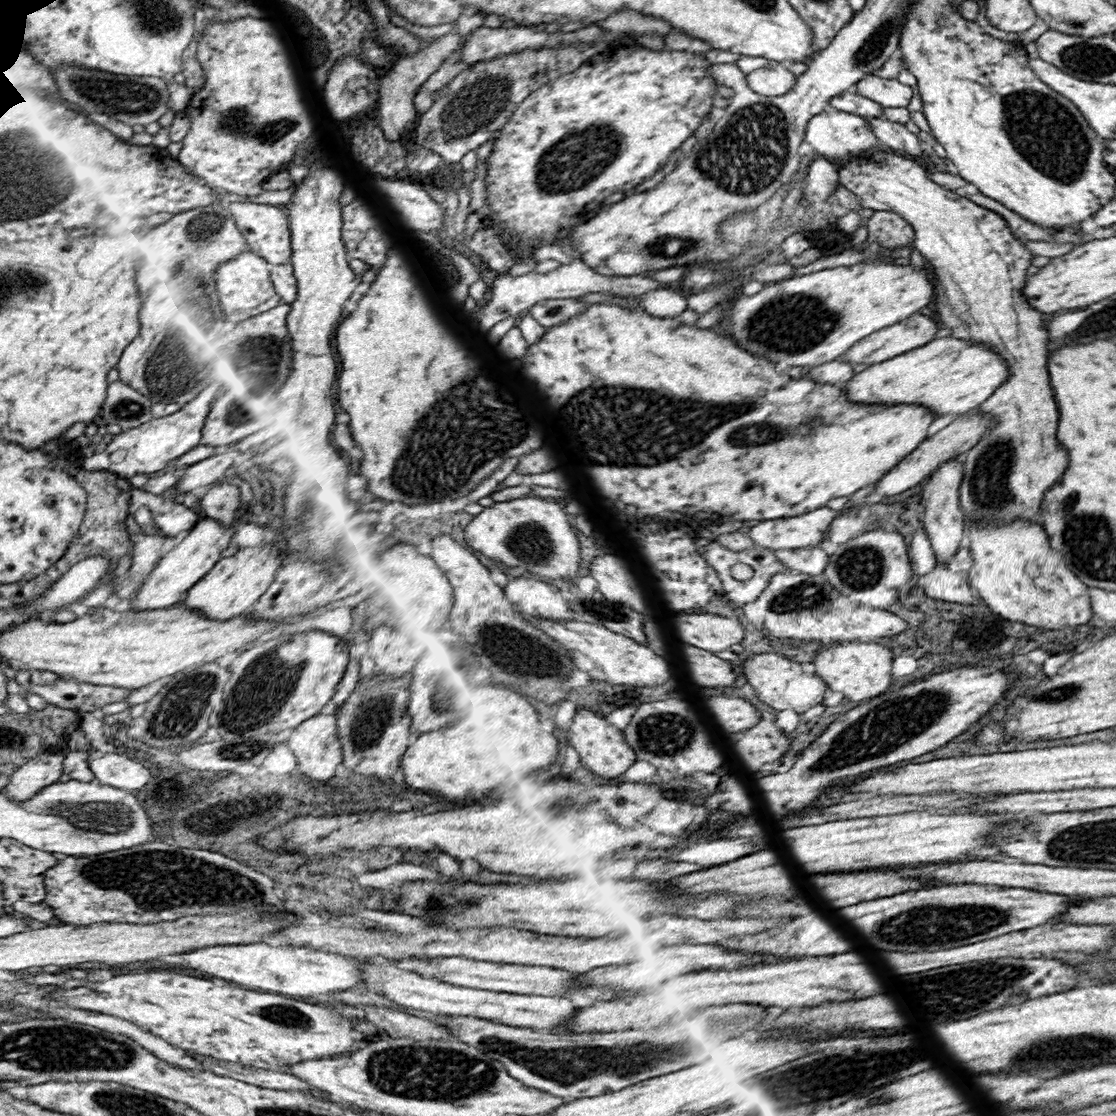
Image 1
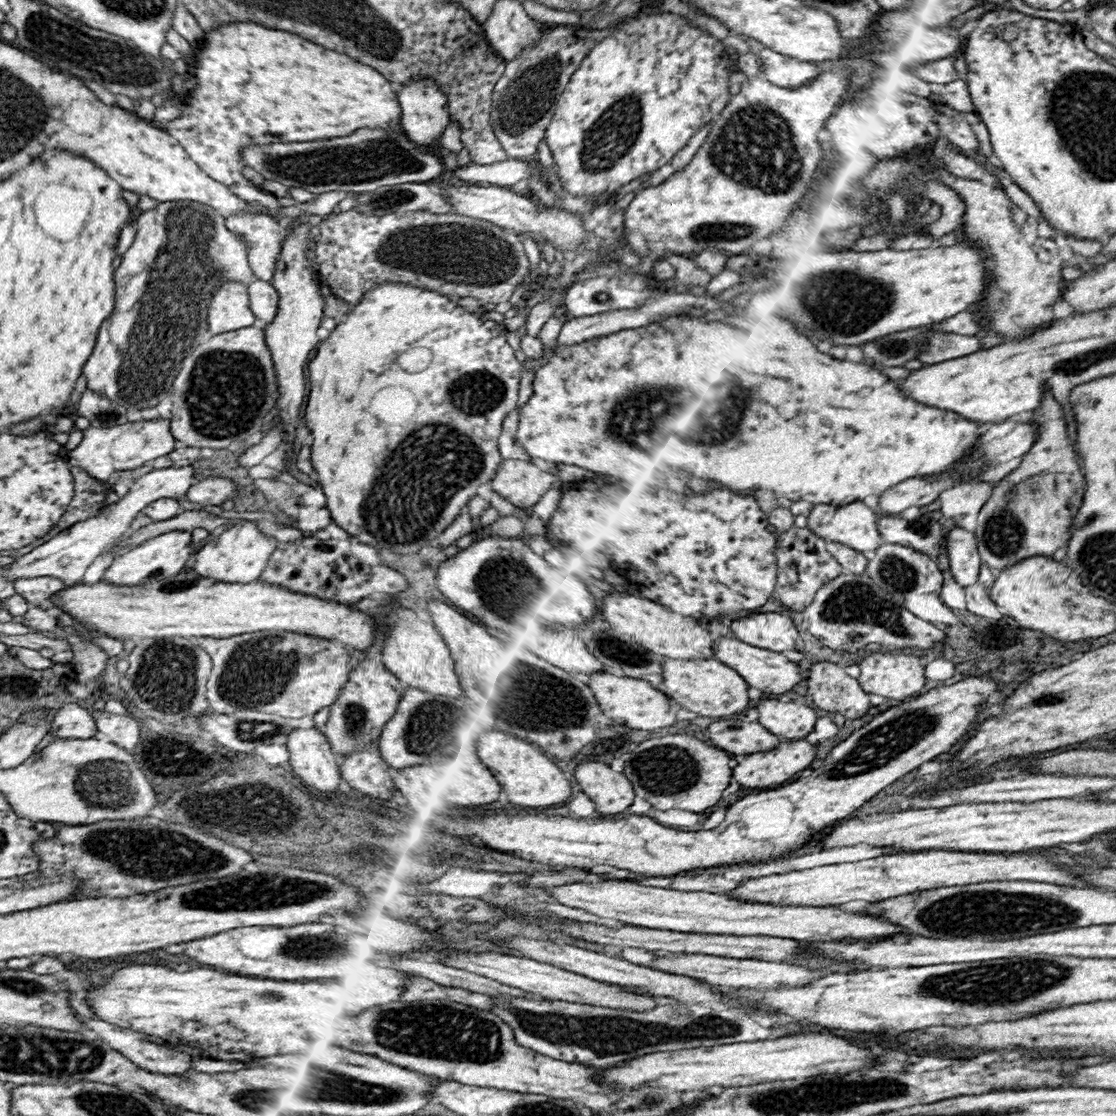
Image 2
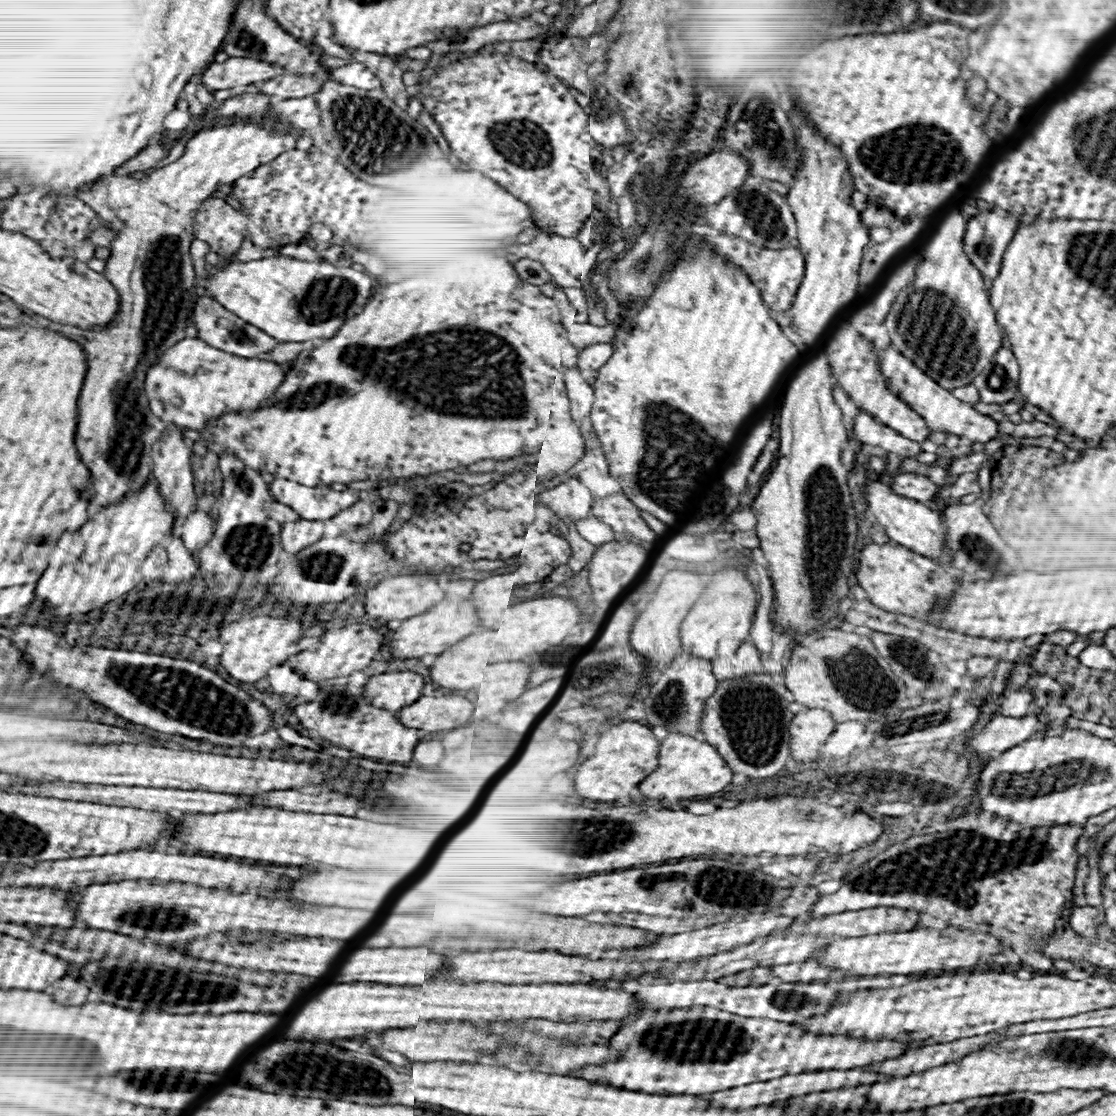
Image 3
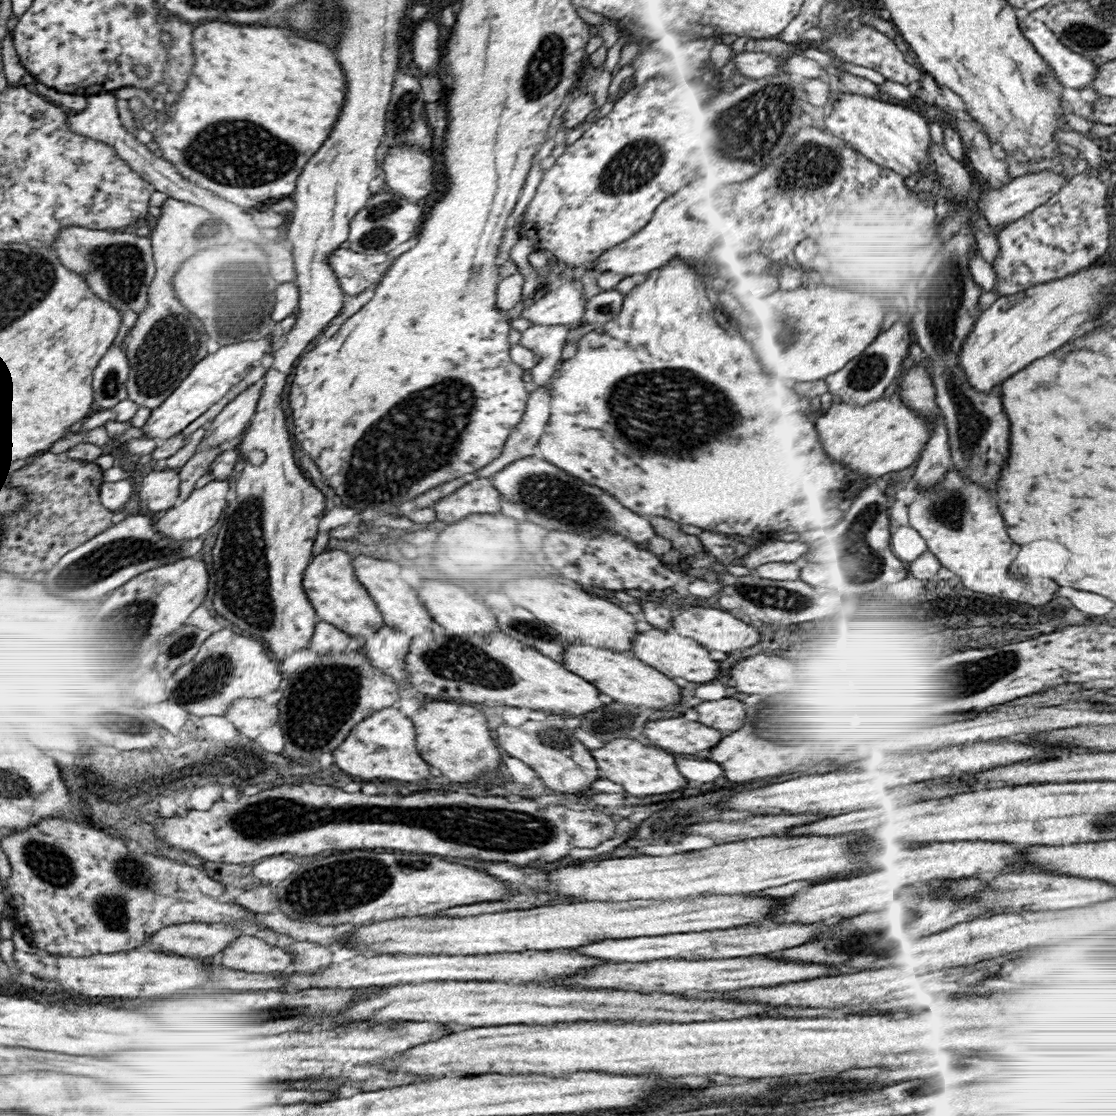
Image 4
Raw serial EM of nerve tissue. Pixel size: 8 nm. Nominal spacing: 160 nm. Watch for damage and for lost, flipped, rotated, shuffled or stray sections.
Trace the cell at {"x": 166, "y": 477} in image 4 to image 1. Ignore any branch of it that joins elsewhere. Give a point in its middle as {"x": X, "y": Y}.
{"x": 220, "y": 500}

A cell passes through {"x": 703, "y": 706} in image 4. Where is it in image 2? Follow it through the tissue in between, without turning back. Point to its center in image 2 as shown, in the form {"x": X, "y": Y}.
{"x": 791, "y": 721}

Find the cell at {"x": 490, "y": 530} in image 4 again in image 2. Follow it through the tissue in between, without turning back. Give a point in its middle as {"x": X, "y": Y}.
{"x": 510, "y": 587}

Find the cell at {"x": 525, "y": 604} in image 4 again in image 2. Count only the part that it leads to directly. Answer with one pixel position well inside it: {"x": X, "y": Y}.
{"x": 670, "y": 635}

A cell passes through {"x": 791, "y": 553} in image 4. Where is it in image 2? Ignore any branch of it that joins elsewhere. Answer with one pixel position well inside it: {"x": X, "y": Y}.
{"x": 853, "y": 525}

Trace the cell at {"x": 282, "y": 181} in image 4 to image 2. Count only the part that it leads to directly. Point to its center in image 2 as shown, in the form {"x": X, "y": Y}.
{"x": 267, "y": 84}

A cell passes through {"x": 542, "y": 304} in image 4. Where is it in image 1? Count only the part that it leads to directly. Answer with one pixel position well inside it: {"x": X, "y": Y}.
{"x": 510, "y": 296}

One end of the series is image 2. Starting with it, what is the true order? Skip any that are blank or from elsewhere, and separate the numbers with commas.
2, 1, 3, 4

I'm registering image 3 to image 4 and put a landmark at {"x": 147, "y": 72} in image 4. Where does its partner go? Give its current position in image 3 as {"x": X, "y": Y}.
{"x": 1023, "y": 83}

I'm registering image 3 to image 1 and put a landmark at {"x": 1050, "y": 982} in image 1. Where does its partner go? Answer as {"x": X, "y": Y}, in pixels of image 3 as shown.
{"x": 35, "y": 980}

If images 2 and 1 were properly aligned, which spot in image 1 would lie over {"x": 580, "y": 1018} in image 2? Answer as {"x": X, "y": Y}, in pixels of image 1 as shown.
{"x": 596, "y": 1049}

